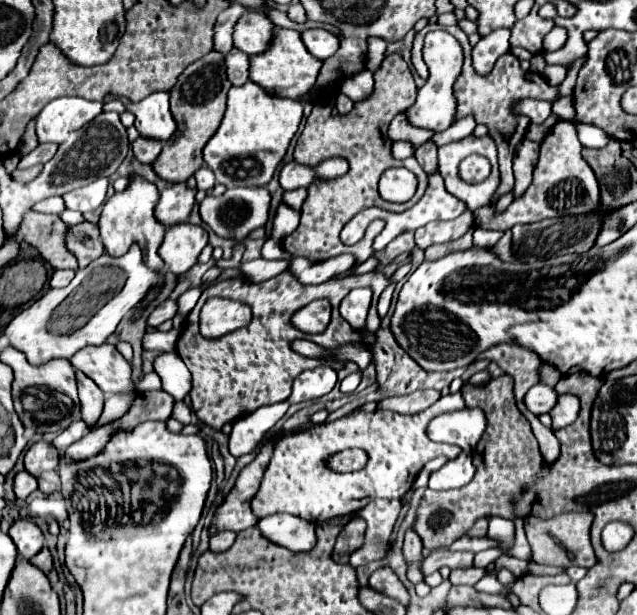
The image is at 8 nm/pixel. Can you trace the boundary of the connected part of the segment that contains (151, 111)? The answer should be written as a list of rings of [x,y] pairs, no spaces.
[[[153,93],[147,99],[134,103],[124,96],[115,96],[108,94],[105,96],[103,103],[111,101],[121,101],[127,111],[131,111],[135,119],[135,127],[141,137],[147,139],[157,139],[161,143],[167,143],[175,131],[177,123],[169,111],[169,93]]]

